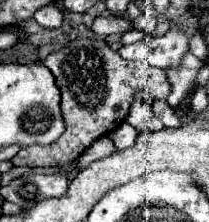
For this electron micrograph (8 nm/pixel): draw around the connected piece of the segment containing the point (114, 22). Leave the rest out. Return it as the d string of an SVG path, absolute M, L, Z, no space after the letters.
M97 16L93 22L93 32L99 36L109 36L109 34L125 34L133 28L135 24L129 18L119 18L119 16Z

